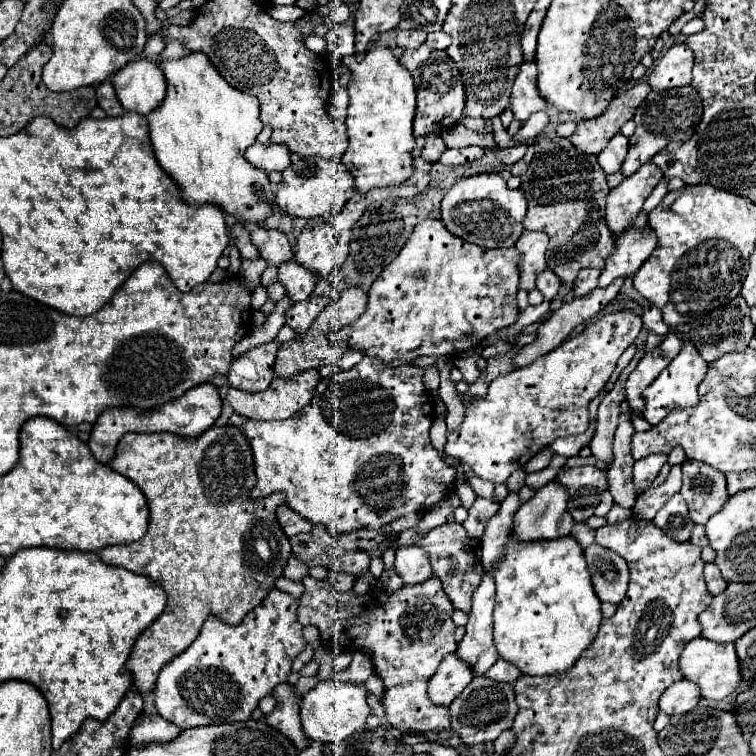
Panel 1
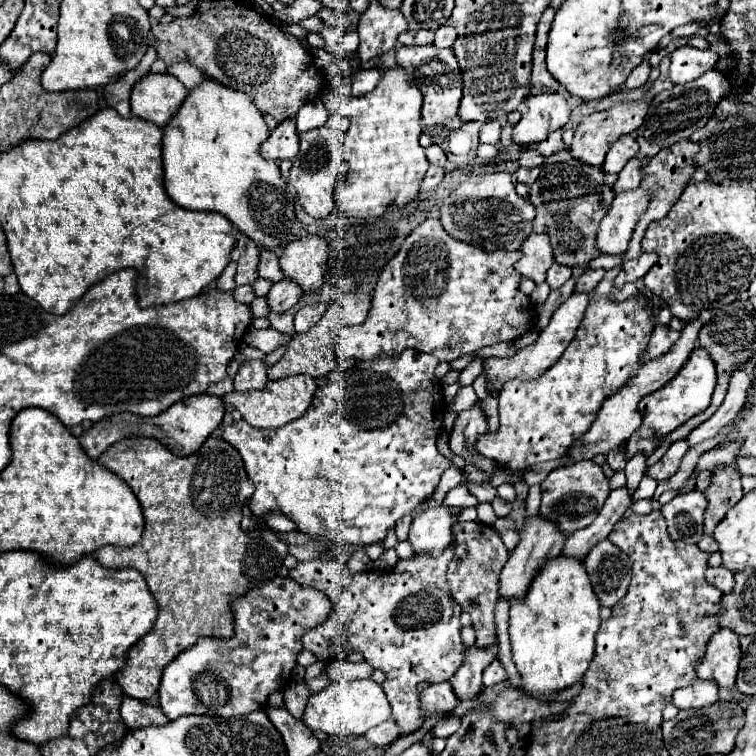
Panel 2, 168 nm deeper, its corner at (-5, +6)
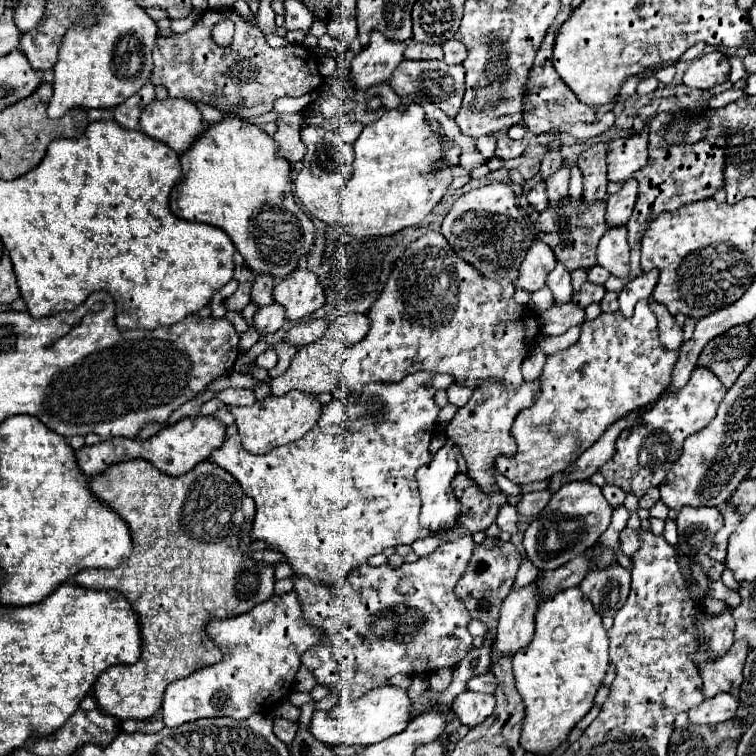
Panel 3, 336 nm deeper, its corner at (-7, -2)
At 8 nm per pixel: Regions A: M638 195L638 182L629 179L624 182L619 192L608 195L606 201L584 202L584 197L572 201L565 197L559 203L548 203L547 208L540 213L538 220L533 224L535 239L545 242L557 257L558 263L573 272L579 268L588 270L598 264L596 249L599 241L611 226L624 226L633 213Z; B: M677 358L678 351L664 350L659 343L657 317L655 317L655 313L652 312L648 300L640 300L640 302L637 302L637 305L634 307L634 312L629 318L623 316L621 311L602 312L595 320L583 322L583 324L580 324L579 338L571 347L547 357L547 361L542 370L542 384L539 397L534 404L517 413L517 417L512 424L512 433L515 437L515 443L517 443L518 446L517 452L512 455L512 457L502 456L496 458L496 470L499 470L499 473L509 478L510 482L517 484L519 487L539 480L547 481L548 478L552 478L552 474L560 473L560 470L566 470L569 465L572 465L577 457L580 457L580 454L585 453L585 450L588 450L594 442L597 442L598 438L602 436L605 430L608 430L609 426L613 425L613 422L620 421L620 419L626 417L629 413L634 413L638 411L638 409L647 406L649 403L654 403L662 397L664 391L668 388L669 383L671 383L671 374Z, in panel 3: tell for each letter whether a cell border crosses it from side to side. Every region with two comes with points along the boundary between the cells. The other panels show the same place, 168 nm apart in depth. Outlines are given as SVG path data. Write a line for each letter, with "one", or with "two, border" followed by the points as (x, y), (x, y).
A: two, border (606, 201), (604, 217), (606, 223), (610, 226)
B: one

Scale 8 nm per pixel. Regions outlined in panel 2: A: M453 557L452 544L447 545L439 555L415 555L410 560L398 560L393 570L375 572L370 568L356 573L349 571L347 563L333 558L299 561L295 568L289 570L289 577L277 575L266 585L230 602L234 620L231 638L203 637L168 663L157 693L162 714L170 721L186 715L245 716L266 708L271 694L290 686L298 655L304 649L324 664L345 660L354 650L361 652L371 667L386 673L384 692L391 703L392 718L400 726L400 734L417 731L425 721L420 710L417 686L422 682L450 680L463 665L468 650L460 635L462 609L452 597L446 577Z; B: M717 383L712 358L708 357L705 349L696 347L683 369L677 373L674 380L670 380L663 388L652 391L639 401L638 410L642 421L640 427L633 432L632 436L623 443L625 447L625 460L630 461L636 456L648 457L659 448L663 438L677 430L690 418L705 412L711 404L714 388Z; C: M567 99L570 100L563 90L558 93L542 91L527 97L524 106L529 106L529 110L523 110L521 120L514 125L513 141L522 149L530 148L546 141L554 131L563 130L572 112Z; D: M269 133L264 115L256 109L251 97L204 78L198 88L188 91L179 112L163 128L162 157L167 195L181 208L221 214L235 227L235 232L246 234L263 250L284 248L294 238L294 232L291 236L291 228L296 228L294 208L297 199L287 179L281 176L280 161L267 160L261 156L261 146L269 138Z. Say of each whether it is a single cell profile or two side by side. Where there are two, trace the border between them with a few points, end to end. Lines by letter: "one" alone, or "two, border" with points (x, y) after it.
A: two, border (287, 577), (318, 589), (331, 605), (325, 619), (302, 636), (303, 649)
B: one
C: one
D: one

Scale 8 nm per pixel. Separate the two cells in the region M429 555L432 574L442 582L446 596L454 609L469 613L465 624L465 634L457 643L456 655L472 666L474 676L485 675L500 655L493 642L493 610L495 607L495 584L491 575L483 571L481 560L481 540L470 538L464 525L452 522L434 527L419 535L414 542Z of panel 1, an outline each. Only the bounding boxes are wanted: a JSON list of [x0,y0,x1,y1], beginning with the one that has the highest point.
[[414,522,483,613],[455,571,501,677]]

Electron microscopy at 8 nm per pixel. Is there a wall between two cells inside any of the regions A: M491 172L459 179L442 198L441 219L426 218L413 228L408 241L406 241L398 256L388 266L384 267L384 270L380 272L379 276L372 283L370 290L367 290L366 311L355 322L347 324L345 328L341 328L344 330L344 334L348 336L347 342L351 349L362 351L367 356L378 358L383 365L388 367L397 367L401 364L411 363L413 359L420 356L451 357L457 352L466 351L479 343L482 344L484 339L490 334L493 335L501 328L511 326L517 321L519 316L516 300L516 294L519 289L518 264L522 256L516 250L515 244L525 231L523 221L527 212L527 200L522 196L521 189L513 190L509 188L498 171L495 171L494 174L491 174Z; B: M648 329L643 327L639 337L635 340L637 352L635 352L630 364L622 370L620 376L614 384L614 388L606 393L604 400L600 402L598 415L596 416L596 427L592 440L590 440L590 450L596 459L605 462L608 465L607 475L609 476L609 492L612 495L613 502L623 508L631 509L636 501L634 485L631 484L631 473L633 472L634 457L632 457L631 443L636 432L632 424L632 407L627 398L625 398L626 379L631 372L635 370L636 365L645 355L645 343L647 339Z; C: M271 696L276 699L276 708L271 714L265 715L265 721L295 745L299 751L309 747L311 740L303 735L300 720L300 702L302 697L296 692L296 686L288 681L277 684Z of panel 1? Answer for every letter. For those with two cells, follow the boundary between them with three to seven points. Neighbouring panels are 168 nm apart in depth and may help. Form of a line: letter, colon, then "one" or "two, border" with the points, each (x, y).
A: two, border (441, 218), (442, 223), (453, 233), (474, 244), (487, 248), (514, 247)
B: two, border (624, 396), (618, 404), (617, 424), (612, 439), (613, 458), (608, 467)
C: one

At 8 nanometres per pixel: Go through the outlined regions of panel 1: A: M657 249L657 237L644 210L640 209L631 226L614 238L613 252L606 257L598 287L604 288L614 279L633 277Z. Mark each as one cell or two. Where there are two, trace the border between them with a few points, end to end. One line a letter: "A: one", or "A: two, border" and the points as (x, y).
A: one

